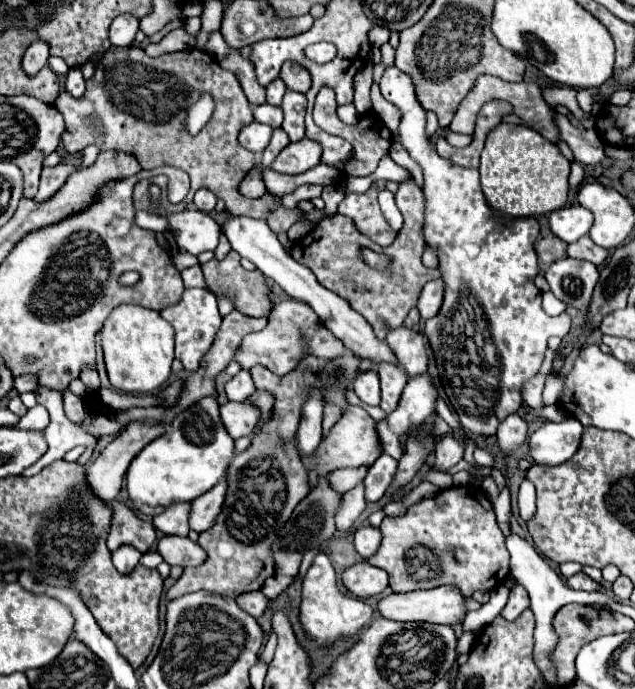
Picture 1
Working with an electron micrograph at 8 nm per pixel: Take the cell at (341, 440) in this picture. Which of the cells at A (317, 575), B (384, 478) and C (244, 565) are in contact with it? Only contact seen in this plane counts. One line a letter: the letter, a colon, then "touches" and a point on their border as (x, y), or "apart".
A: apart
B: touches (374, 461)
C: touches (301, 461)

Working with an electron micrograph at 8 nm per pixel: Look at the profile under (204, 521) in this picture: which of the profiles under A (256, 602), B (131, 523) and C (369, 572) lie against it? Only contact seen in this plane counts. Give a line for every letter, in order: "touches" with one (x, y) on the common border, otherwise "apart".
A: apart
B: apart
C: apart

